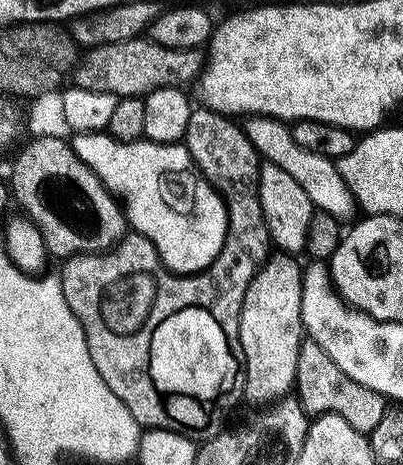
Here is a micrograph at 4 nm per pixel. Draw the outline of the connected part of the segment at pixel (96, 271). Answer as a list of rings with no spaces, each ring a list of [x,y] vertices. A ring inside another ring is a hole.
[[[77,255],[67,260],[63,267],[60,284],[66,293],[66,305],[70,305],[74,317],[80,320],[82,329],[86,333],[86,345],[90,349],[90,357],[94,357],[94,365],[98,373],[102,373],[102,381],[106,381],[114,397],[118,397],[118,401],[122,401],[122,405],[130,409],[134,421],[138,421],[141,428],[149,431],[164,431],[162,423],[166,423],[166,415],[162,411],[158,397],[150,391],[150,385],[144,385],[142,381],[138,381],[138,385],[132,385],[134,381],[126,381],[130,379],[130,375],[134,375],[134,371],[144,371],[144,363],[130,365],[128,363],[128,343],[130,341],[116,341],[113,333],[105,329],[103,323],[99,323],[96,312],[86,305],[89,301],[88,286],[92,283],[100,283],[100,255]],[[72,275],[76,275],[76,279],[72,279]]]

